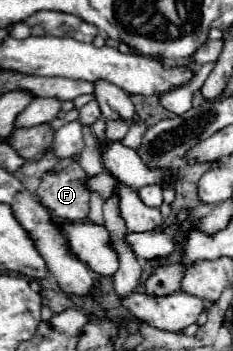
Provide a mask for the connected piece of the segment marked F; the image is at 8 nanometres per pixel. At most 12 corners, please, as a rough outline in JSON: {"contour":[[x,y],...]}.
{"contour":[[77,161],[41,177],[37,197],[57,221],[89,213]]}

